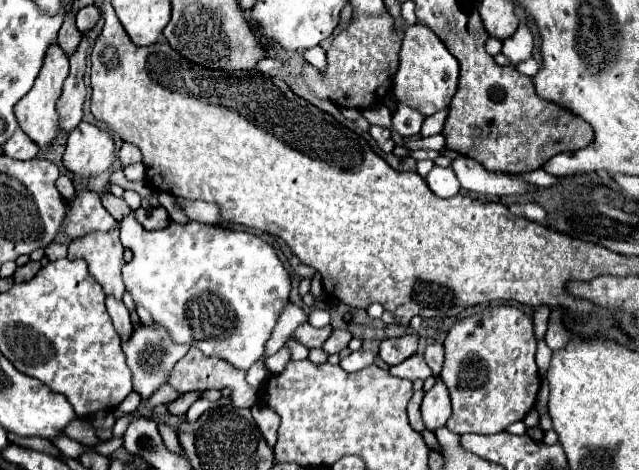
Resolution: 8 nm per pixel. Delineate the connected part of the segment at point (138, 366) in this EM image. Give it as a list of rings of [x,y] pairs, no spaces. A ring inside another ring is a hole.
[[[154,322],[152,326],[146,326],[146,324],[134,326],[134,334],[130,334],[126,342],[122,342],[122,350],[126,354],[126,364],[130,366],[132,376],[134,376],[134,390],[142,398],[150,398],[154,390],[158,390],[162,384],[168,382],[174,370],[174,364],[190,350],[190,346],[176,344],[170,338],[170,334],[166,334],[164,326],[160,322]]]

